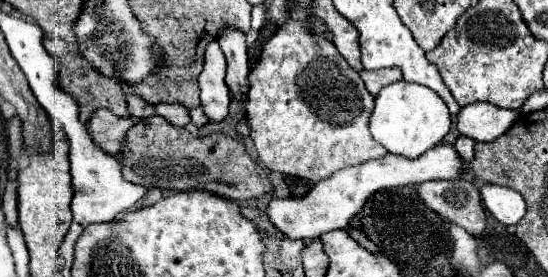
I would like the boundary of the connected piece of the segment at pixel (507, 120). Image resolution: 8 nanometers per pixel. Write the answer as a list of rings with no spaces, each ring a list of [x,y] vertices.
[[[490,103],[466,105],[458,113],[458,131],[474,141],[482,141],[480,135],[484,135],[484,141],[494,141],[506,133],[518,117],[520,111],[492,107]]]

